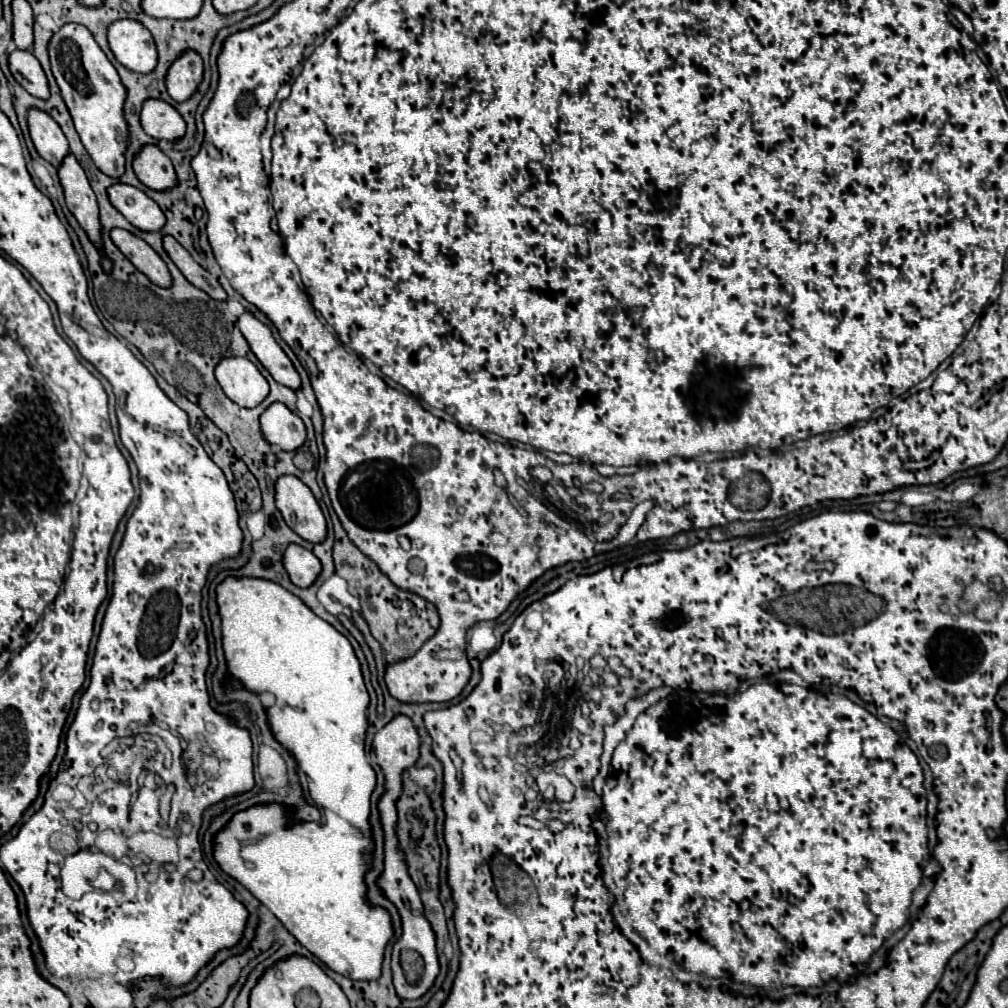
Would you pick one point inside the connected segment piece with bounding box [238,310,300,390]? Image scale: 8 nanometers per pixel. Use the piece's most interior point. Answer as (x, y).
(259, 338)

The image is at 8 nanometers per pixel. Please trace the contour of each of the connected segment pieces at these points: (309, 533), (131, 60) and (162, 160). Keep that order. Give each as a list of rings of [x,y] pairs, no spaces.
[[[280,476],[276,480],[276,508],[284,522],[304,540],[322,542],[326,536],[324,514],[310,488],[296,476]]]
[[[116,20],[108,26],[108,44],[116,60],[132,72],[152,72],[156,66],[156,44],[148,28],[136,20]]]
[[[144,144],[132,160],[132,168],[142,184],[152,190],[166,190],[176,184],[176,172],[170,158],[154,144]]]

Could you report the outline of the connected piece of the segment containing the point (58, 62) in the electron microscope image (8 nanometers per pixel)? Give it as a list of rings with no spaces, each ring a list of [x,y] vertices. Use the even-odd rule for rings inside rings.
[[[64,24],[62,28],[58,28],[58,32],[54,32],[48,42],[48,58],[60,94],[70,110],[76,132],[80,134],[86,152],[104,174],[120,178],[124,174],[128,128],[122,116],[126,90],[118,78],[116,68],[96,44],[90,30],[82,24]]]

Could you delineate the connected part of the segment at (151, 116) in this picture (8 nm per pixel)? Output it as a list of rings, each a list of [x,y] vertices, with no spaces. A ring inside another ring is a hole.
[[[156,98],[144,100],[142,112],[140,112],[140,124],[144,132],[156,140],[172,142],[184,136],[186,132],[186,122],[178,114],[178,110],[168,102],[156,100]]]

